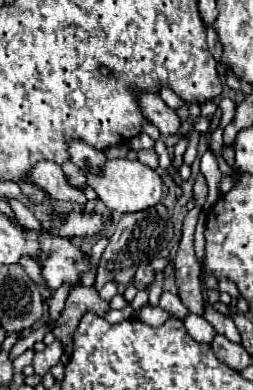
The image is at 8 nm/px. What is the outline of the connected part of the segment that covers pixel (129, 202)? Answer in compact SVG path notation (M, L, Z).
M113 158L113 160L105 160L103 164L103 172L95 174L93 168L89 166L89 162L85 162L85 166L81 168L87 176L87 184L89 188L95 190L97 198L111 210L115 212L139 212L145 208L151 208L153 204L159 204L165 196L165 186L159 178L159 174L155 170L151 170L149 166L141 164L139 160L127 160L127 158Z

